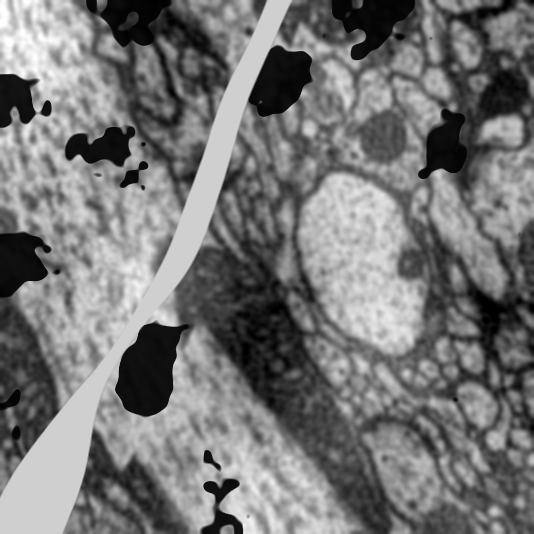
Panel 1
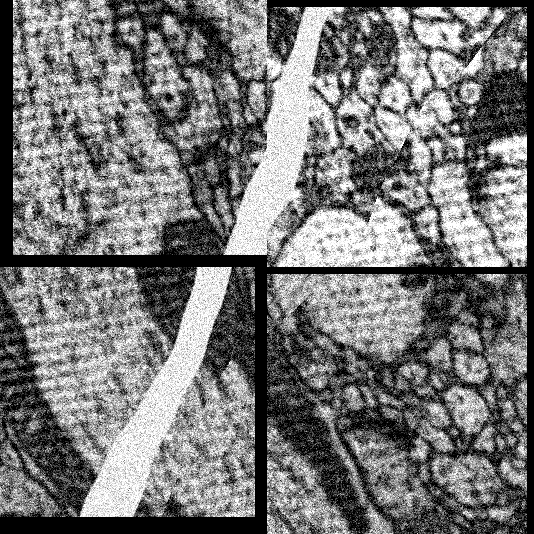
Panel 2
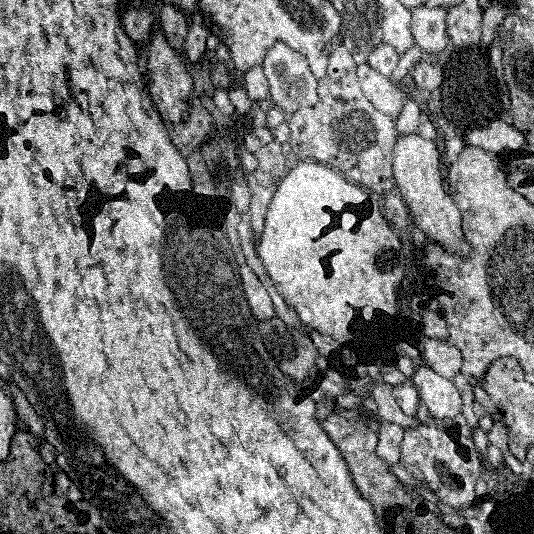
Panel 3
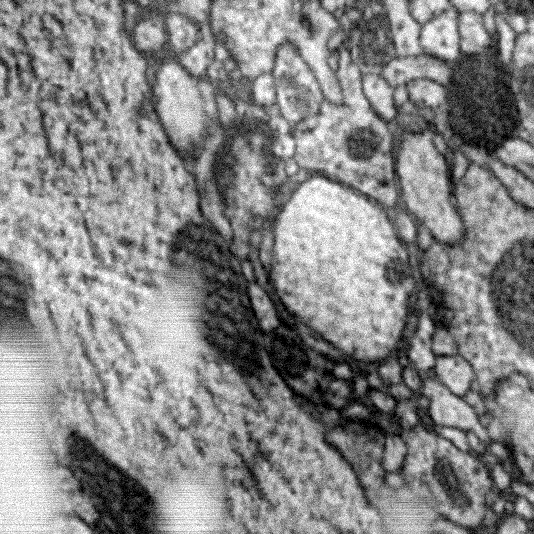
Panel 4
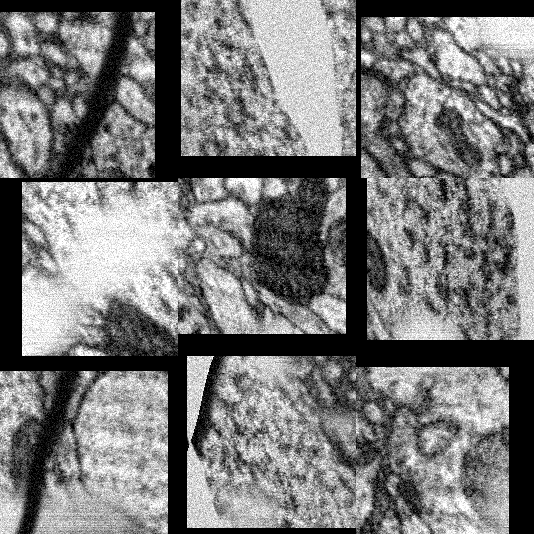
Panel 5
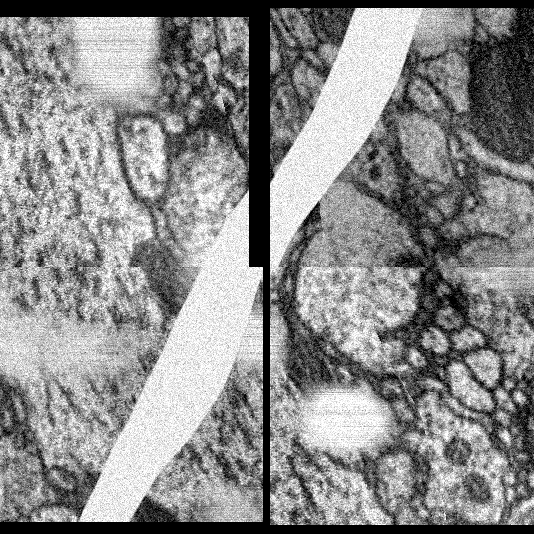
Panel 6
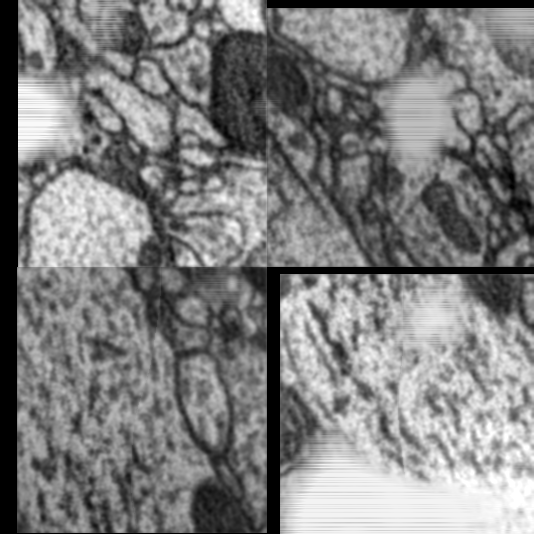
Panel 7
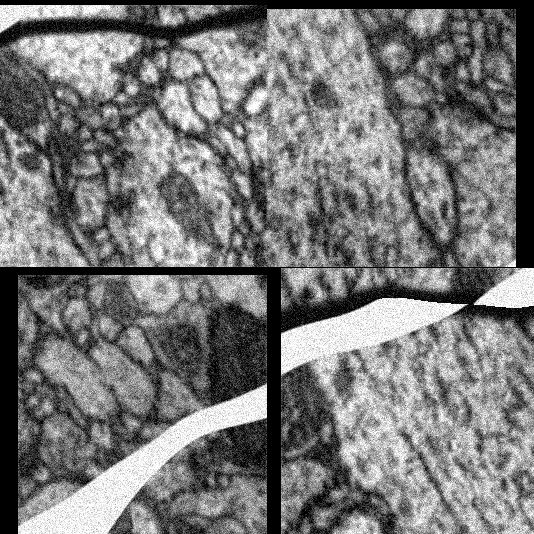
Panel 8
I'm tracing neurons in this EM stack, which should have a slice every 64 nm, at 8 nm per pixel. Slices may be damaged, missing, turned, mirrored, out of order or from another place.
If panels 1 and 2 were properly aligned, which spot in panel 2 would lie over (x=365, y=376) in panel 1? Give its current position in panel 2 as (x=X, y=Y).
(x=347, y=378)

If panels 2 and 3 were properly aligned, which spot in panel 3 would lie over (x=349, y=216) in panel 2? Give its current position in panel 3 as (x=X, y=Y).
(x=326, y=173)

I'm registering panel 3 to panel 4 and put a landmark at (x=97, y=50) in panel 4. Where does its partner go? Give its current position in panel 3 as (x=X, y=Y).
(x=89, y=38)

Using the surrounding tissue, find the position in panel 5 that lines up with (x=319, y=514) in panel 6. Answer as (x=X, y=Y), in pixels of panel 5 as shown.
(x=272, y=466)

